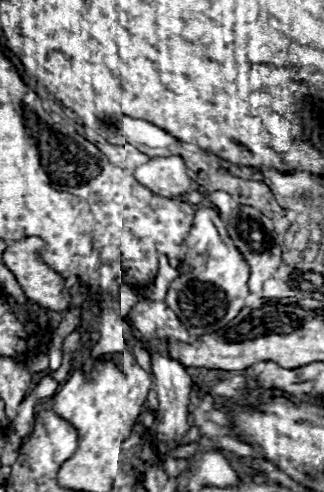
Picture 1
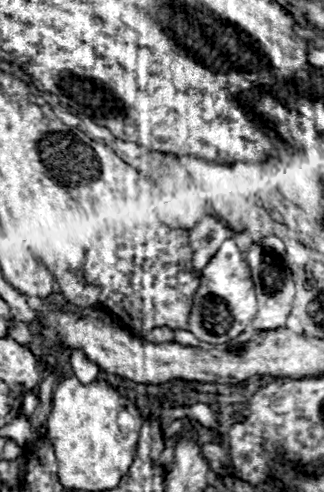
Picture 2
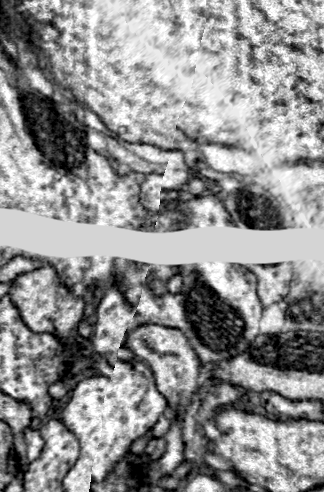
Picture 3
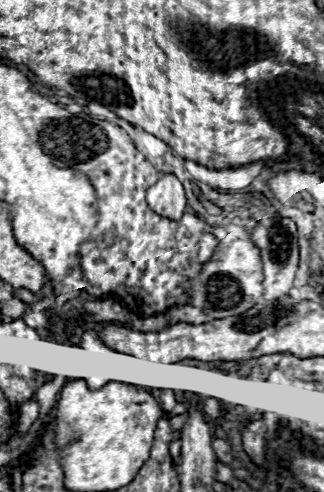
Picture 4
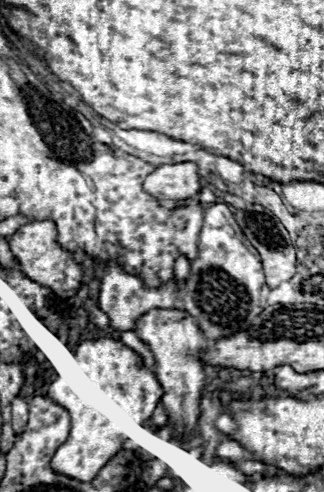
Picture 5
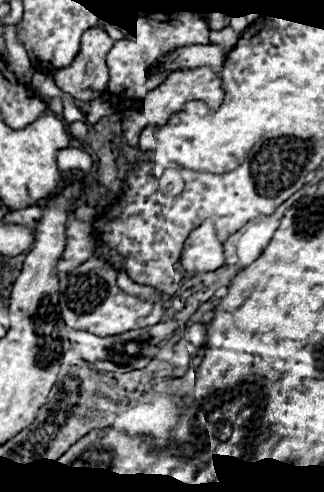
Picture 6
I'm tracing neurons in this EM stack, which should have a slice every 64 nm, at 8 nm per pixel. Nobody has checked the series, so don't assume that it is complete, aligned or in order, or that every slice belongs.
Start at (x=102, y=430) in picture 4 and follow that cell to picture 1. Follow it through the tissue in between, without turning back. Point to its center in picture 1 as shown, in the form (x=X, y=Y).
(x=115, y=419)

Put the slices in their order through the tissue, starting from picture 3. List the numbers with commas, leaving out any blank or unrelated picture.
3, 5, 1, 6, 4, 2

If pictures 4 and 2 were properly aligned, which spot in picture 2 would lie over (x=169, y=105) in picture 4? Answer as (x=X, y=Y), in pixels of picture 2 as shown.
(x=174, y=110)

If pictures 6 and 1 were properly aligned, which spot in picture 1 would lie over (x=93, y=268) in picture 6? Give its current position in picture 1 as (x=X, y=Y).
(x=179, y=301)

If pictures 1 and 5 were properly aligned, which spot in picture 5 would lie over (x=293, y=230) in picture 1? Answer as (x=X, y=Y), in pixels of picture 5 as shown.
(x=304, y=235)

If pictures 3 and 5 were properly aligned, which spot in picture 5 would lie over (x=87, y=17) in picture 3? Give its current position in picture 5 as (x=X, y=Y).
(x=85, y=12)

